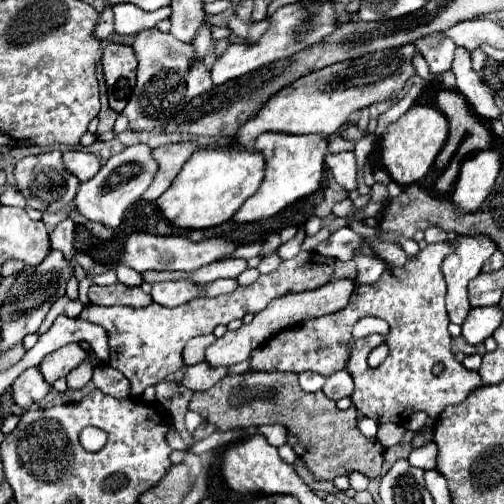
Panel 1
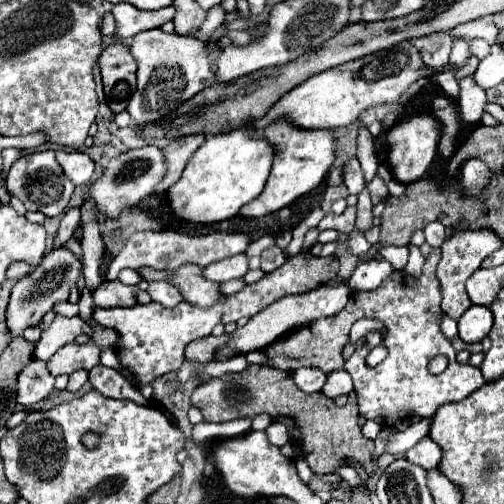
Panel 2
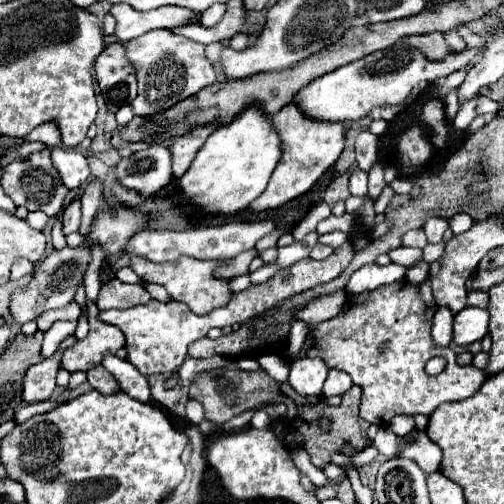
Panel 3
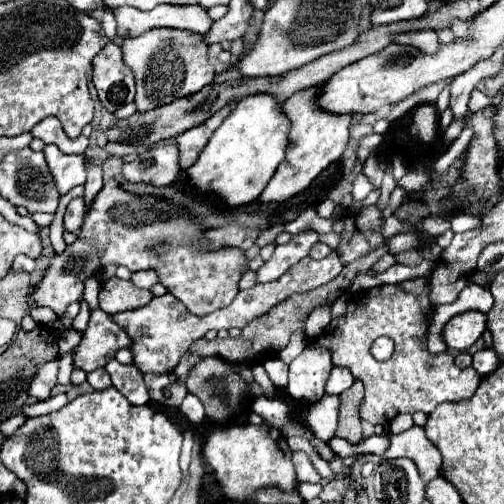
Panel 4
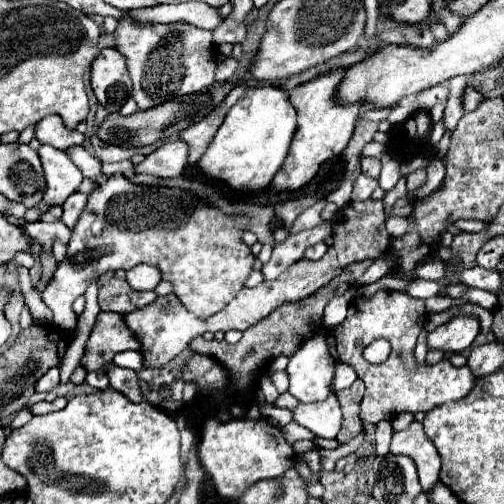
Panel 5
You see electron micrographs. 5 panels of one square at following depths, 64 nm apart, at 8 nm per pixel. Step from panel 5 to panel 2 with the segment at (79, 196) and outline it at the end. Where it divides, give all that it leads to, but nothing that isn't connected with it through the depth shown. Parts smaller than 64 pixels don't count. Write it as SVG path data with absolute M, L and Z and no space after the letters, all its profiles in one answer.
M68 208L60 222L54 246L64 246L68 242L68 238L74 234L74 230L78 228L78 224L80 224L80 208Z

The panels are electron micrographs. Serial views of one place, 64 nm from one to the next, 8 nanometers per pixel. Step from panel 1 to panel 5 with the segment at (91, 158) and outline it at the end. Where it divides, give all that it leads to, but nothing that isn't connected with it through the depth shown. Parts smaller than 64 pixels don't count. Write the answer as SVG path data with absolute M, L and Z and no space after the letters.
M40 146L38 150L42 168L44 168L44 178L46 178L46 190L44 190L44 198L42 198L42 206L34 206L28 208L24 218L28 222L36 222L40 220L40 216L44 212L48 212L48 208L52 204L64 204L66 198L76 192L76 188L82 182L82 172L74 166L74 162L68 158L66 152L54 148L54 146Z

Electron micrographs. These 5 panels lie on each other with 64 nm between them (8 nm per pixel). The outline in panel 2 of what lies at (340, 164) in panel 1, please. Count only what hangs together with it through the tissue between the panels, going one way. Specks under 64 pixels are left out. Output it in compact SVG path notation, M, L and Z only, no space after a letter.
M356 158L348 160L344 166L344 184L348 186L350 194L360 194L366 188L366 180L360 170L360 162Z

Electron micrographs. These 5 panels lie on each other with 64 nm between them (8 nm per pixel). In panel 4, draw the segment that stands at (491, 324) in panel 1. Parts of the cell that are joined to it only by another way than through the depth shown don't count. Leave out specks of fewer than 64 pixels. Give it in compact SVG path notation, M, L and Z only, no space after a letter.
M470 310L450 318L442 330L442 340L450 350L468 350L484 332L486 314Z

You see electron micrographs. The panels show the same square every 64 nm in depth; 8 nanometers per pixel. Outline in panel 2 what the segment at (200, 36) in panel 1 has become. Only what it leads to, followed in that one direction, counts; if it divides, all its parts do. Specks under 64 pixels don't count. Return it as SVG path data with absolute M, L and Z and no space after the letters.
M218 4L218 6L214 6L214 8L210 8L208 12L206 12L206 18L204 18L204 22L202 22L202 26L200 26L200 34L210 34L216 26L220 26L222 24L222 20L224 20L224 10L222 10L222 6Z

